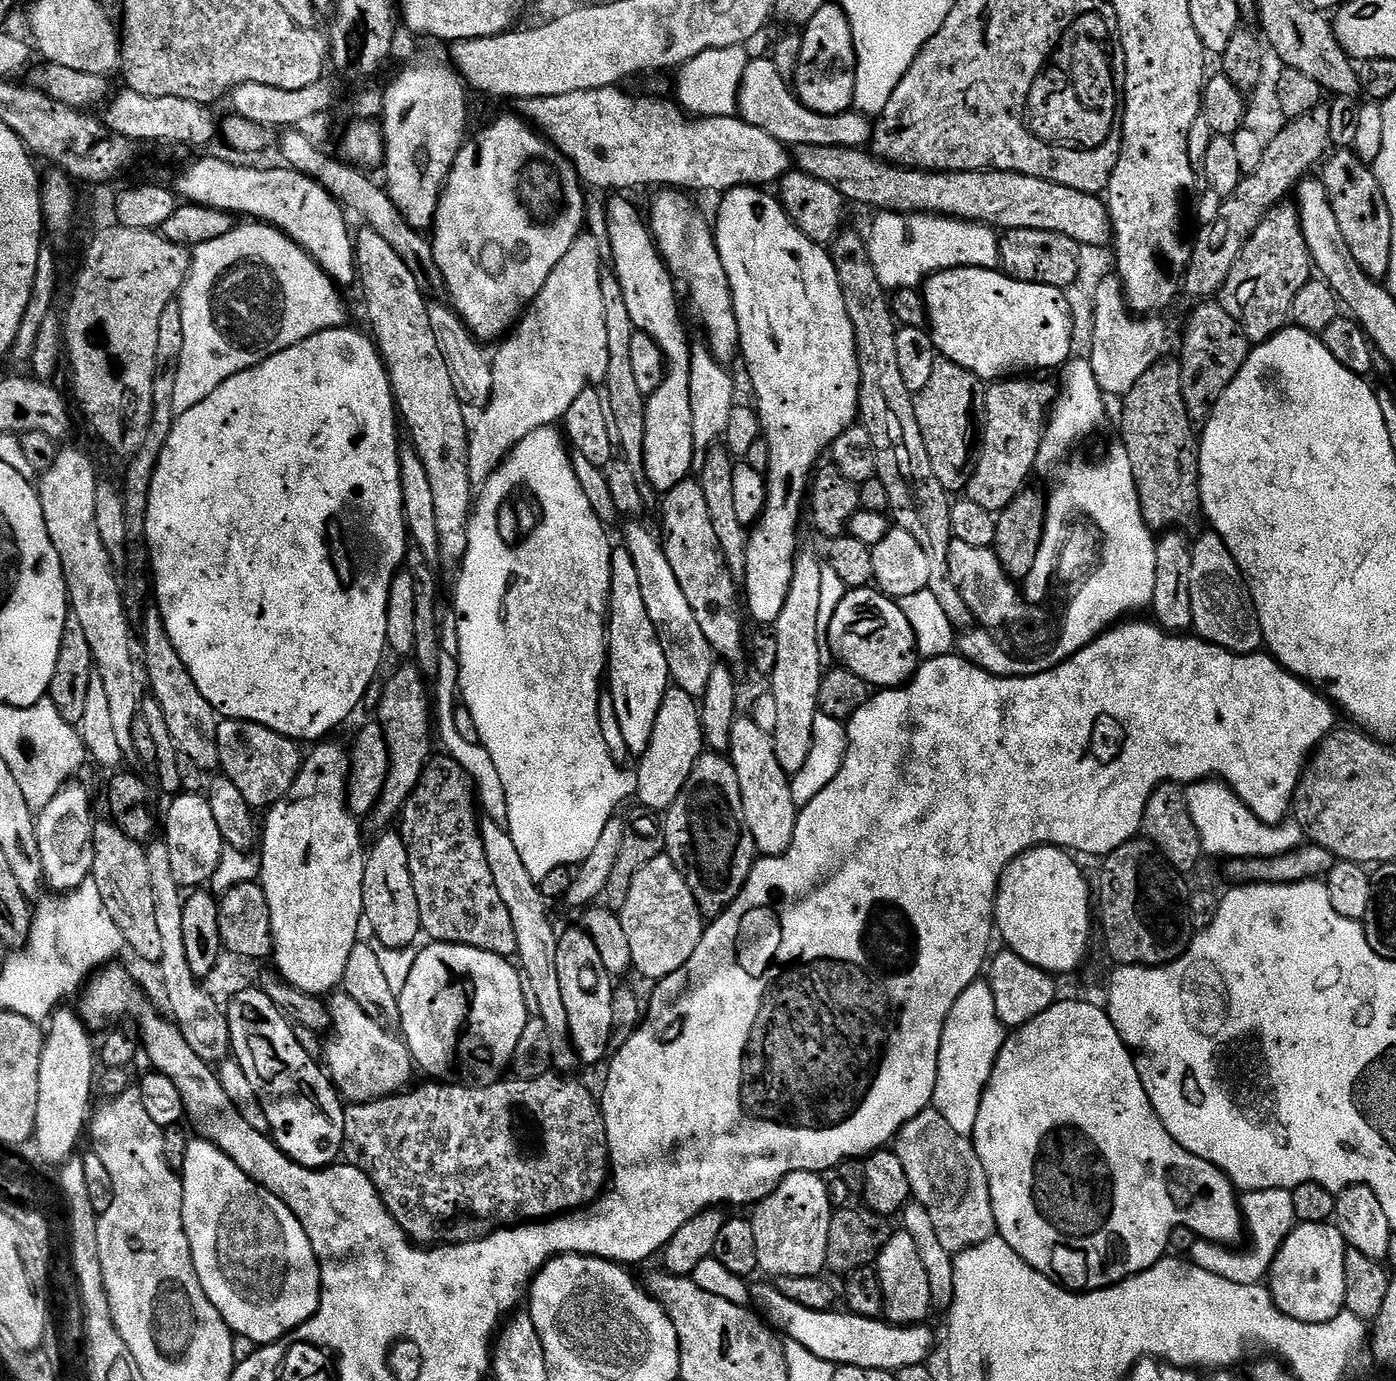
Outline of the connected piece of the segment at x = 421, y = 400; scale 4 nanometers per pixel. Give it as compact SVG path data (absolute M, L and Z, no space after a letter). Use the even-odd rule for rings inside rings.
M369 226L362 227L363 229L359 233L358 231L354 236L354 247L356 250L356 271L358 273L358 288L361 288L364 291L364 308L368 311L368 324L367 327L370 329L370 335L373 340L376 342L376 348L380 351L380 357L384 360L384 369L388 372L388 377L390 378L390 386L392 387L392 397L396 399L396 411L398 413L399 419L402 421L403 427L406 429L408 427L408 432L412 437L410 437L410 443L413 448L415 448L416 452L420 455L420 461L422 462L422 466L426 466L426 475L430 477L430 487L434 492L434 506L438 510L438 538L440 539L440 559L438 561L439 567L442 566L446 571L452 572L452 574L459 573L461 564L464 563L464 555L466 554L466 550L468 549L468 521L471 519L471 514L474 510L474 485L472 483L472 479L470 478L470 468L468 466L468 433L470 431L469 421L464 421L464 412L466 413L465 405L461 404L460 399L458 398L458 394L454 390L454 381L450 378L450 369L446 367L446 361L442 358L442 353L438 350L438 341L434 339L434 333L432 327L430 326L430 314L428 313L429 301L426 299L426 294L422 290L418 288L417 279L414 278L413 274L410 274L409 267L406 266L404 262L402 262L402 257L390 246L389 242L386 242L385 239L381 237L381 235L376 234L374 229Z

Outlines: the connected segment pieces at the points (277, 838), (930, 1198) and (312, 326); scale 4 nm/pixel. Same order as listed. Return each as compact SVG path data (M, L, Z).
M320 742L315 745L316 748L312 753L305 755L303 757L300 773L294 778L294 782L290 786L290 790L287 792L285 796L282 797L277 804L272 805L271 808L267 809L265 818L262 820L262 843L258 848L258 859L260 862L260 878L258 883L262 885L264 888L264 893L266 894L266 906L270 906L270 930L272 931L272 955L271 959L273 961L276 960L276 964L274 964L275 971L279 972L280 977L286 981L290 986L294 986L298 990L302 990L303 992L308 992L311 996L323 997L325 995L324 992L331 993L333 990L339 989L344 982L344 975L346 974L346 962L350 959L350 950L354 950L354 946L358 942L358 937L356 936L360 932L360 924L362 928L362 921L364 920L364 903L362 902L362 882L364 881L364 861L366 859L366 840L364 844L364 840L360 837L360 824L361 821L357 819L357 817L352 815L352 812L348 808L348 770L352 765L352 761L350 759L350 752L347 747L344 748L340 744L328 744L329 742Z
M930 1106L922 1114L910 1118L906 1126L902 1126L902 1130L896 1133L894 1151L906 1170L906 1178L912 1191L911 1199L926 1206L926 1214L930 1214L934 1230L938 1230L938 1242L942 1242L944 1249L953 1254L964 1252L967 1248L978 1246L997 1235L994 1206L990 1198L990 1182L986 1178L986 1170L982 1170L982 1162L978 1158L976 1148L969 1137L956 1133L946 1123L946 1118L936 1112L935 1107Z
M241 223L232 228L230 234L222 234L222 238L214 238L205 244L195 245L191 258L192 266L188 270L188 277L184 279L184 287L180 289L178 297L178 303L182 310L182 358L178 362L178 370L174 378L174 413L176 414L198 406L198 402L202 402L202 398L210 398L210 394L214 394L214 390L218 390L218 386L222 386L222 382L226 382L226 378L247 368L253 368L254 365L261 364L266 358L270 358L298 342L309 340L314 334L324 332L328 328L341 327L345 323L344 300L340 297L341 289L336 281L331 280L320 269L318 262L309 252L302 250L289 236L278 231L277 228L273 228L271 224Z

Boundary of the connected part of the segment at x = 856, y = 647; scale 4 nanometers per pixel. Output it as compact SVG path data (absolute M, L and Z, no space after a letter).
M853 588L848 590L834 616L826 623L826 644L832 647L839 663L849 668L876 690L899 688L916 675L918 653L916 635L899 603L884 595L879 588Z

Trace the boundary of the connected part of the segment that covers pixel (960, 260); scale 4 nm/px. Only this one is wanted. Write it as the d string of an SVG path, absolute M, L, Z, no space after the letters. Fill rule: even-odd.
M881 211L872 224L872 233L866 239L870 250L870 262L874 262L874 274L886 290L916 288L923 285L926 274L939 272L941 268L996 268L1000 264L1000 236L997 229L974 220L964 220L955 216L929 214L927 212Z

